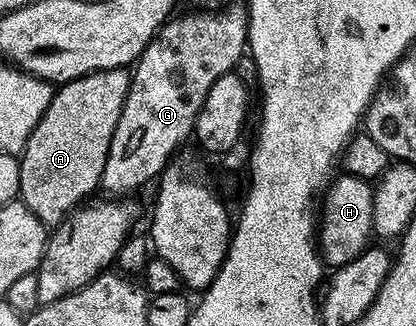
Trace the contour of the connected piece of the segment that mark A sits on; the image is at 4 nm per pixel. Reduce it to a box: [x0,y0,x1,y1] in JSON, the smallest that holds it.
[19,69,131,227]

